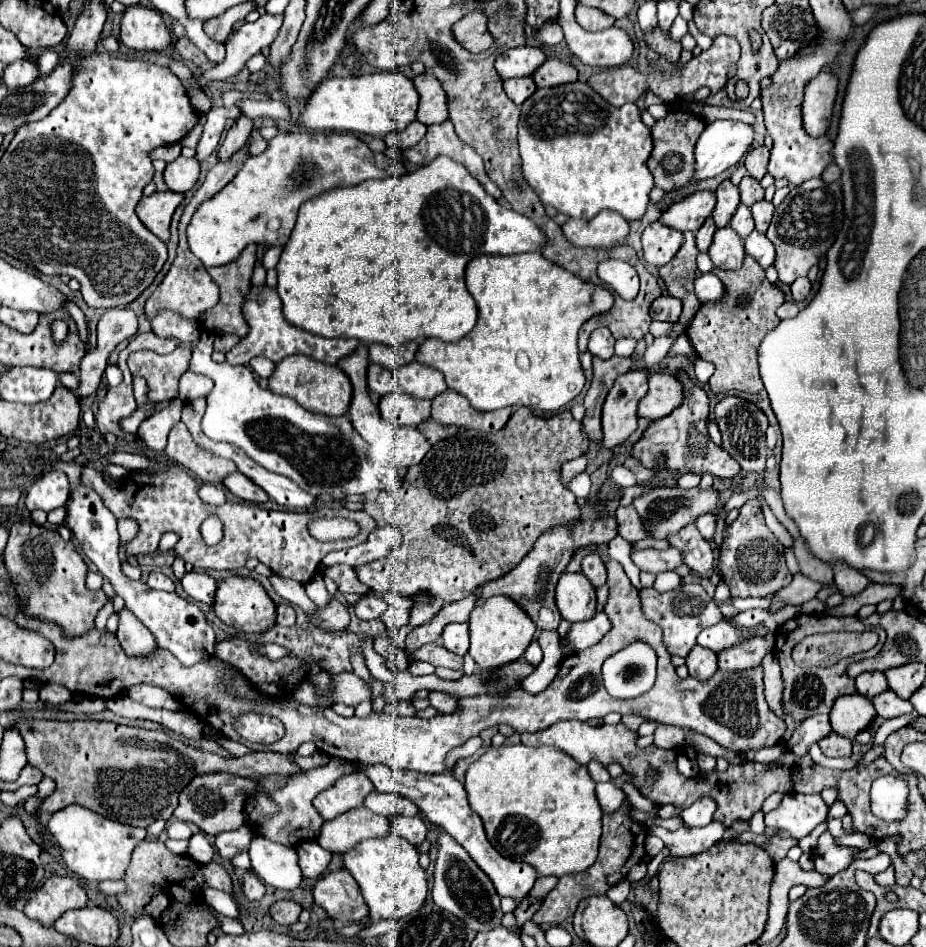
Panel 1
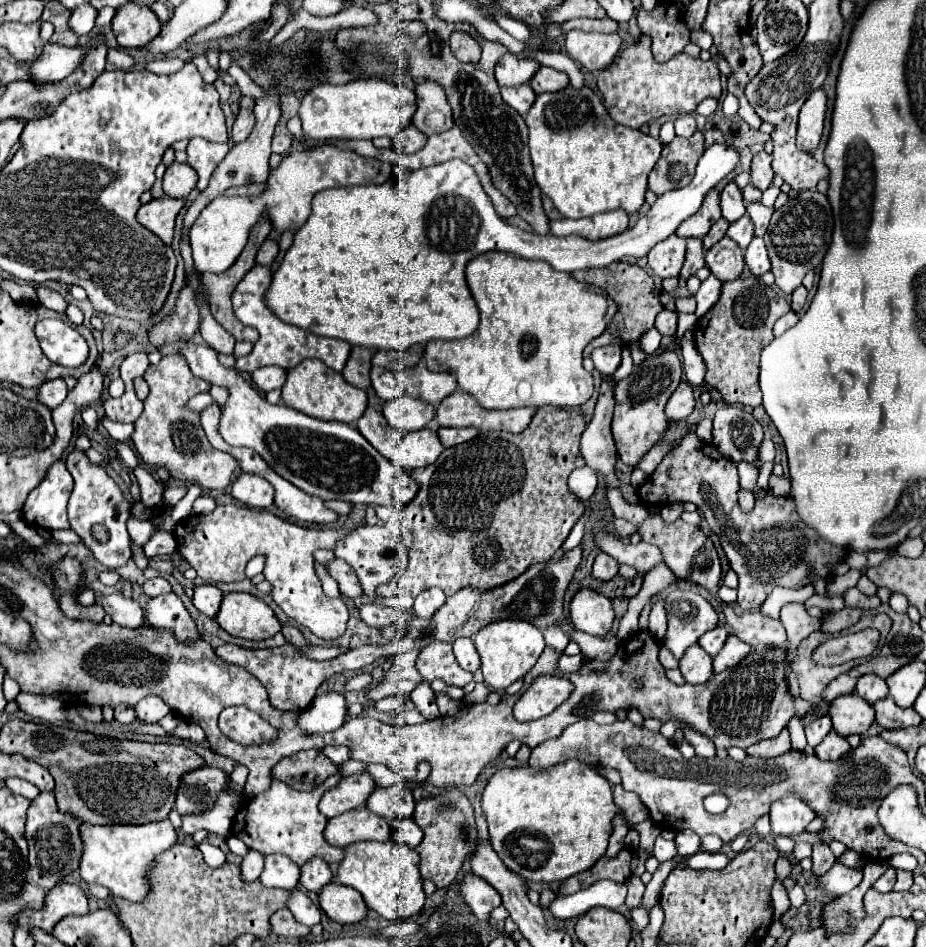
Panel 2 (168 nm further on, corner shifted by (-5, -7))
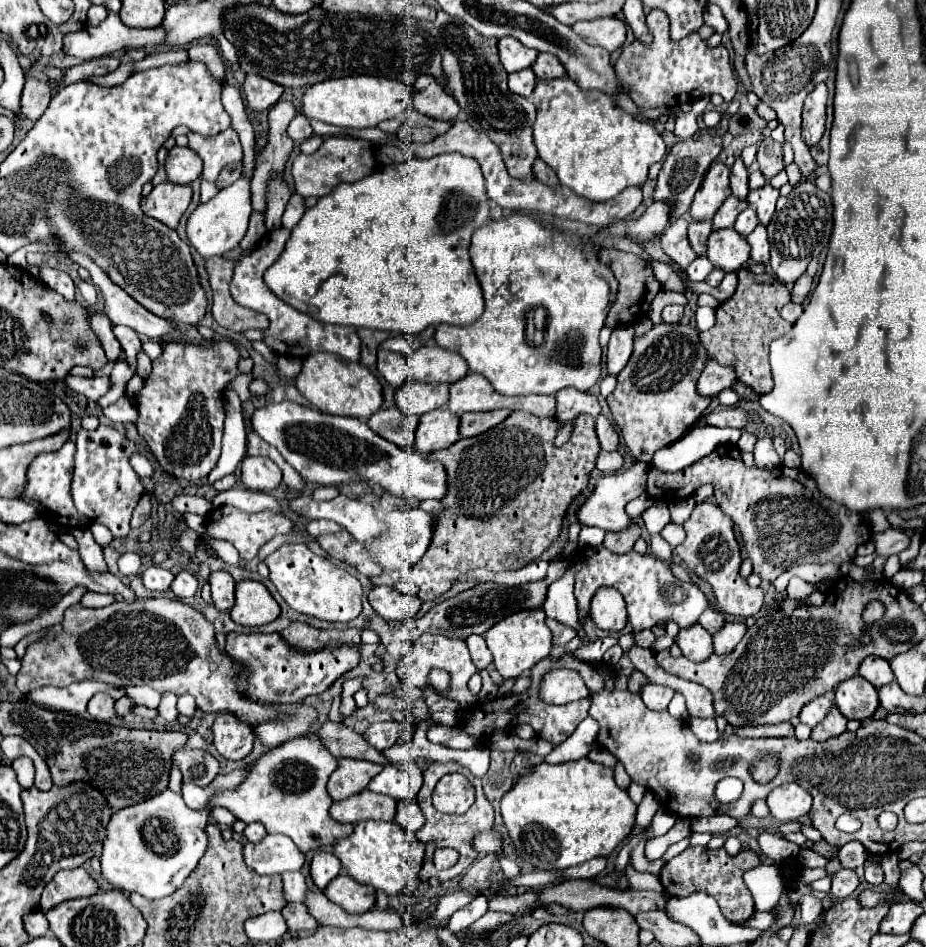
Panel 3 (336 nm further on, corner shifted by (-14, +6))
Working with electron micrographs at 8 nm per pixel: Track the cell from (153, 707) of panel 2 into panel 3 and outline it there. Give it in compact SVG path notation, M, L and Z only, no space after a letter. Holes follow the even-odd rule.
M162 695L162 703L158 707L160 717L166 721L176 721L178 719L178 709L176 709L176 697L174 695Z

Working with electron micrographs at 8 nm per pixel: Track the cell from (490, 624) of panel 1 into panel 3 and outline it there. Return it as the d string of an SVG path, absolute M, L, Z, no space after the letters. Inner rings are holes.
M524 609L502 621L498 621L486 635L488 649L494 655L494 665L504 679L518 679L524 671L532 669L538 661L550 655L552 649L552 633L544 623L546 615L542 609Z

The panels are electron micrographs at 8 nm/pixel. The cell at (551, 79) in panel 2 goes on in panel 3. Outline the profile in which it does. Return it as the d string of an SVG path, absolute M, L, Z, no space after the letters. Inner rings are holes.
M540 53L530 69L534 71L536 79L554 79L566 75L566 71L562 71L562 63L558 63L554 55L546 55L546 53Z

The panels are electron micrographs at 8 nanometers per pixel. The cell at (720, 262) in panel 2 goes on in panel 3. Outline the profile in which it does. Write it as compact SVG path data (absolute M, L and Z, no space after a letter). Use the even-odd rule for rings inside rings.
M718 229L710 233L706 243L706 257L716 269L736 273L750 259L750 245L734 229Z

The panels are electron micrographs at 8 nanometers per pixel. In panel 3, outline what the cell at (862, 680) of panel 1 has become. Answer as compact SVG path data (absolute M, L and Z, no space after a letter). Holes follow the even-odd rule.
M866 657L858 669L858 675L870 681L874 687L882 687L894 681L894 673L890 669L890 663L882 657Z

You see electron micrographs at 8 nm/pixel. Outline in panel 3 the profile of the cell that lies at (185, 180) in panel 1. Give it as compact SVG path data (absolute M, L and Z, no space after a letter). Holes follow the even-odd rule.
M176 145L168 151L164 169L166 169L168 181L178 183L178 185L186 185L186 183L192 183L194 179L200 177L202 159L198 159L198 155L194 155L194 151L190 151L188 147Z

